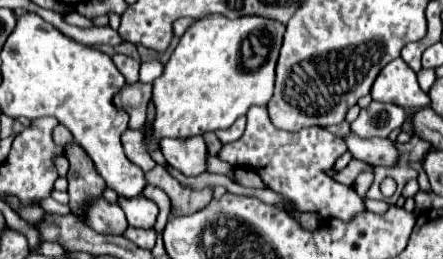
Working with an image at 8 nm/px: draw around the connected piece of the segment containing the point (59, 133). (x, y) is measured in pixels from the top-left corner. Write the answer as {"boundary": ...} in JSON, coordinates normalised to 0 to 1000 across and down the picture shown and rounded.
{"boundary":[[[129,479],[129,486],[120,494],[120,541],[124,541],[124,556],[138,556],[138,564],[151,564],[151,556],[165,548],[156,502],[151,502],[147,486],[138,486],[138,479]]]}

